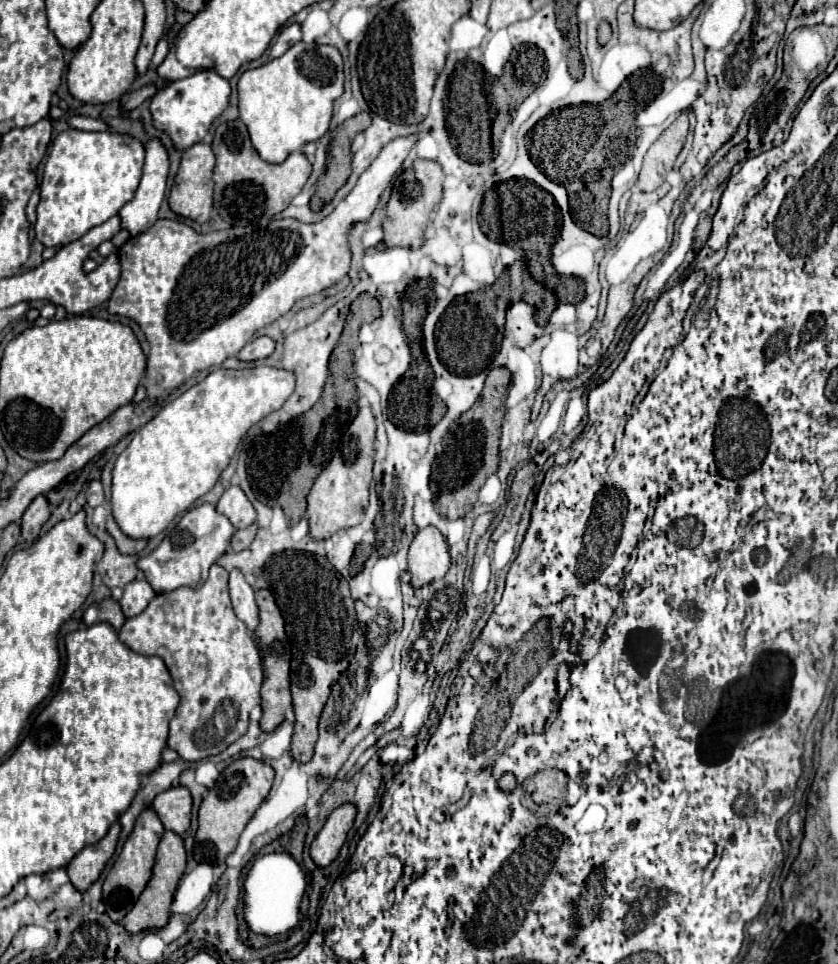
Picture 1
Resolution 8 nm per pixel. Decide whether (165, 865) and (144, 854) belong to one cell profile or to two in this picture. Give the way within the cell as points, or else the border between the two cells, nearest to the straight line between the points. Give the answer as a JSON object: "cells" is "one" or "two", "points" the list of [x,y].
{"cells":"two","points":[[121,922],[123,917],[133,908],[133,905],[135,905],[137,899],[139,899],[141,893],[143,893],[151,880],[157,849],[166,830]]}

